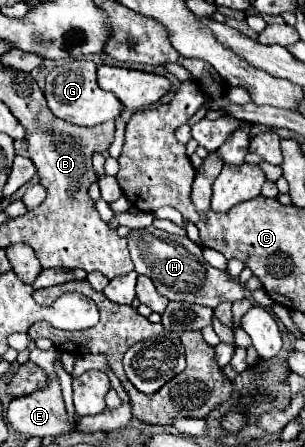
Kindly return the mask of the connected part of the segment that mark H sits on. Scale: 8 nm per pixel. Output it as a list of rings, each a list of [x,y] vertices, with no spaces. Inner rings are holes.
[[[151,225],[147,229],[132,229],[126,239],[134,269],[148,275],[154,281],[158,293],[170,301],[198,303],[216,309],[222,301],[238,301],[246,297],[244,287],[236,283],[228,273],[206,263],[202,249],[189,238],[169,234]]]

